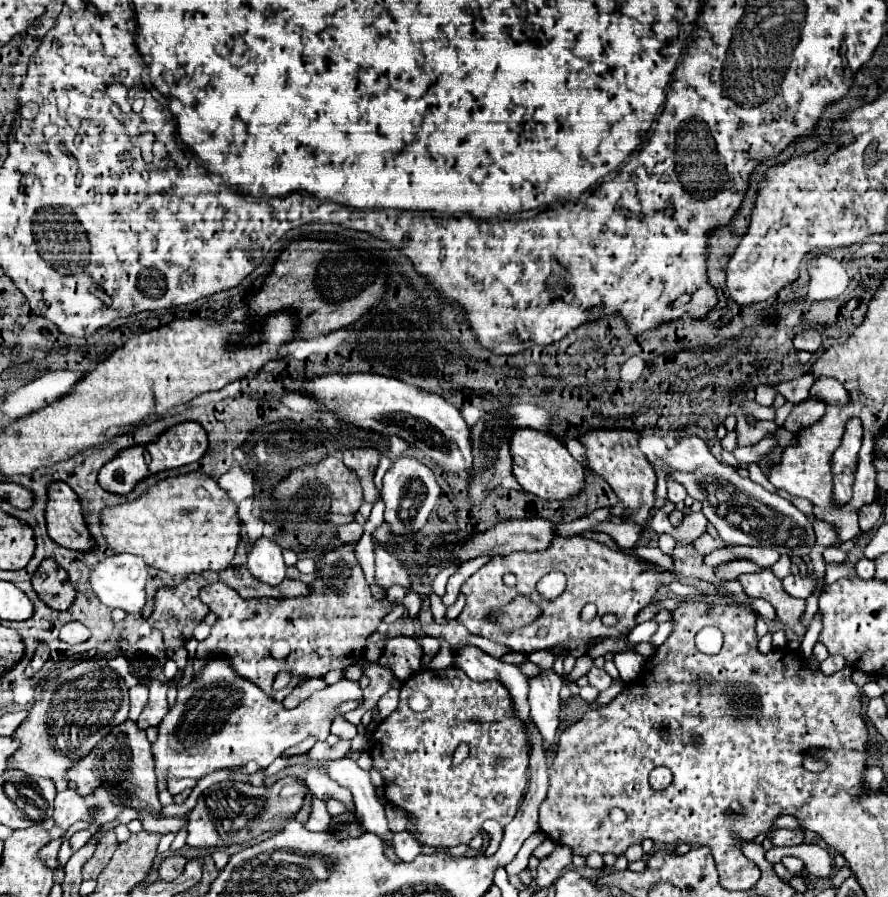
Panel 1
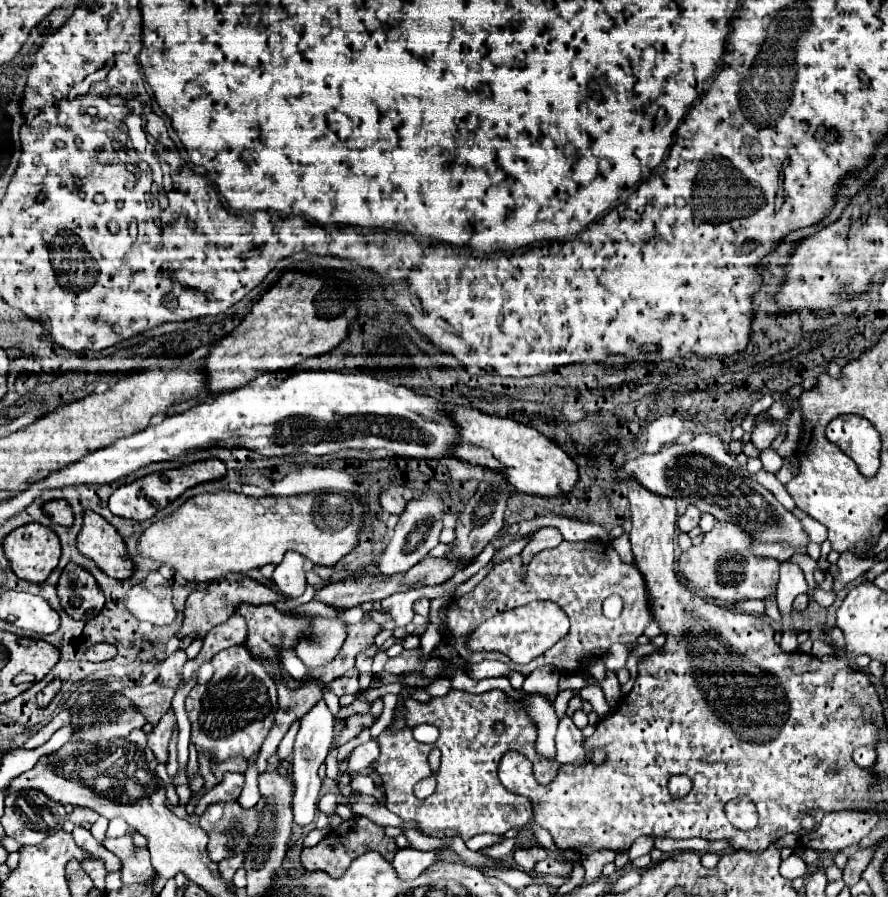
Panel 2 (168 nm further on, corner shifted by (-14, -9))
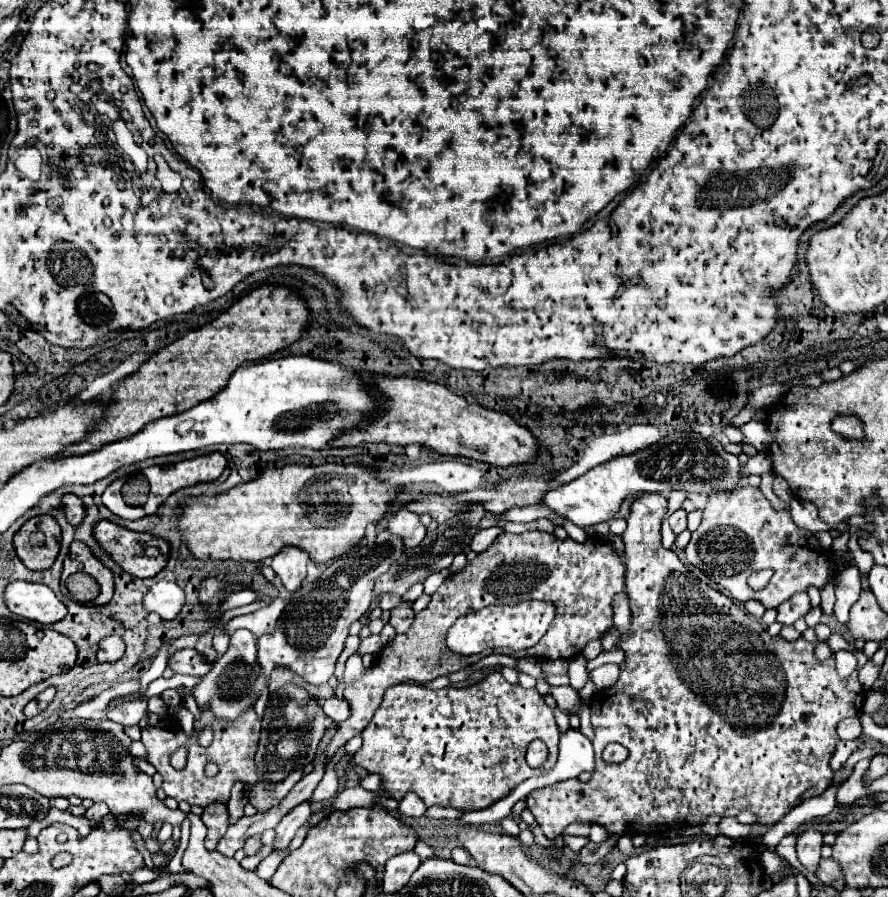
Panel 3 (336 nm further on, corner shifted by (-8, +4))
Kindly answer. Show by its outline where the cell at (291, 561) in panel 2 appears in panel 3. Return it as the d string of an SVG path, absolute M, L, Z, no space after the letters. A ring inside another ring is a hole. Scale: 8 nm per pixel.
M286 547L286 549L282 549L282 553L272 557L272 569L276 571L276 575L280 577L284 587L292 593L306 579L308 561L310 561L310 557L306 555L306 551L296 549L296 547Z

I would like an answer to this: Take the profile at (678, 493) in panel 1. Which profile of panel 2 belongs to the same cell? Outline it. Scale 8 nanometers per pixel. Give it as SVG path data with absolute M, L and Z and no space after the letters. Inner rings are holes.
M688 506L688 510L678 520L678 530L680 532L688 532L694 526L698 526L698 522L700 522L700 512L696 510L696 506Z

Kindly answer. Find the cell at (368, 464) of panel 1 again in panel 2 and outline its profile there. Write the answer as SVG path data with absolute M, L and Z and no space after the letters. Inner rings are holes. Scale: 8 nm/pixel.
M390 486L386 490L380 490L380 504L386 512L400 514L412 496L416 494L406 486Z

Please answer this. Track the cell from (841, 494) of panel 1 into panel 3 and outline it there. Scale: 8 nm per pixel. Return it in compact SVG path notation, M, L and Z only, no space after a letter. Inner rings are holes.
M848 415L848 417L836 417L832 421L832 429L836 433L848 437L848 439L858 439L858 437L864 435L862 433L862 421L858 417L852 417L852 415Z

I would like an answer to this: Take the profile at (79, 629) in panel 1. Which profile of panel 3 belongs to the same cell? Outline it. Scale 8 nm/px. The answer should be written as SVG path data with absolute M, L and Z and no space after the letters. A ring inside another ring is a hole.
M106 637L100 641L100 649L98 649L98 661L100 663L114 663L120 661L124 657L126 645L120 637Z

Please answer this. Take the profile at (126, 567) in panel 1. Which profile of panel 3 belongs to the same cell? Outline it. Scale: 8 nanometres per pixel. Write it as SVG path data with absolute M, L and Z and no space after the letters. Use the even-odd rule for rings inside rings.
M162 579L144 595L144 607L148 611L158 613L164 621L176 619L184 605L186 605L184 589L180 589L174 581Z

